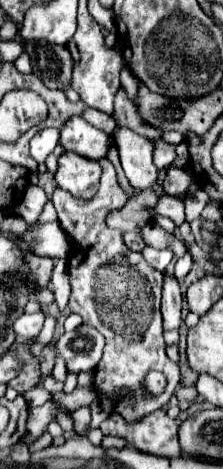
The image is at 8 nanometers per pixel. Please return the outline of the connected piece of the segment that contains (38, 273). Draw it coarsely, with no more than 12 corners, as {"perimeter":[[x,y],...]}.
{"perimeter":[[22,253],[40,289],[50,285],[54,261]]}

